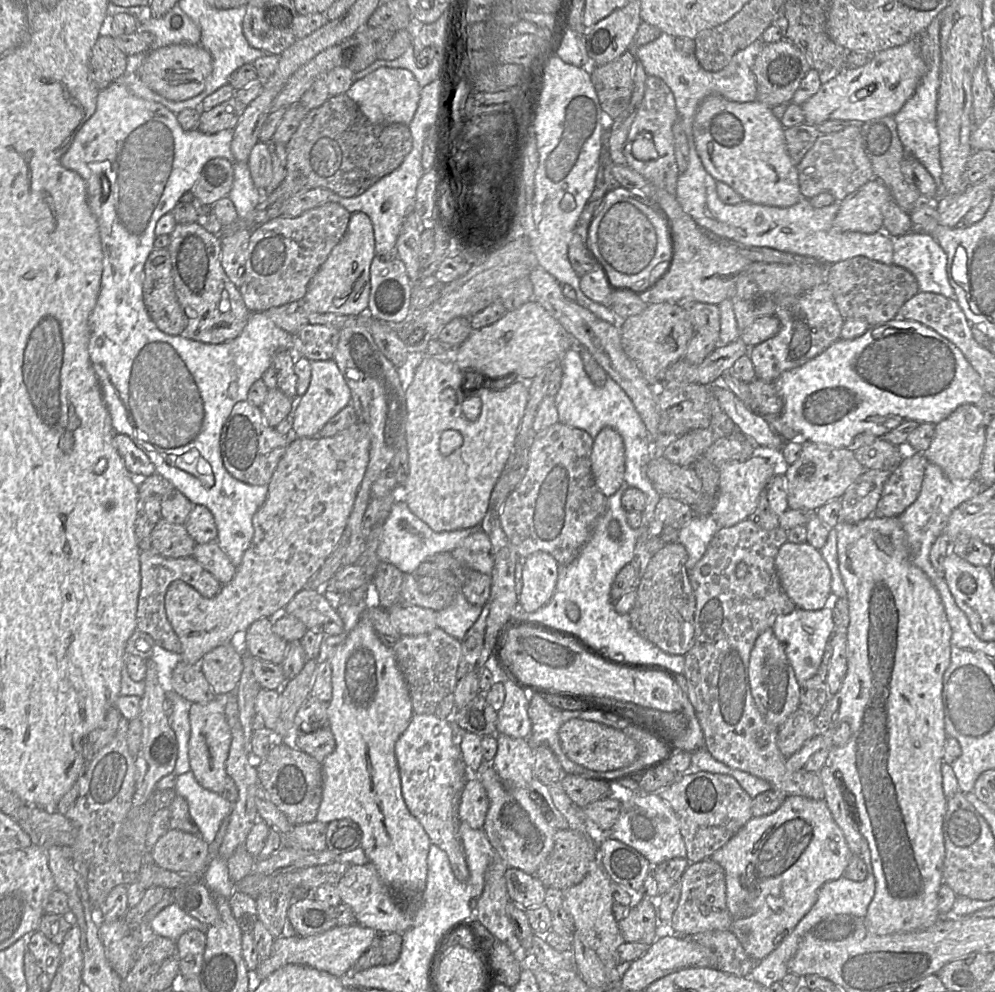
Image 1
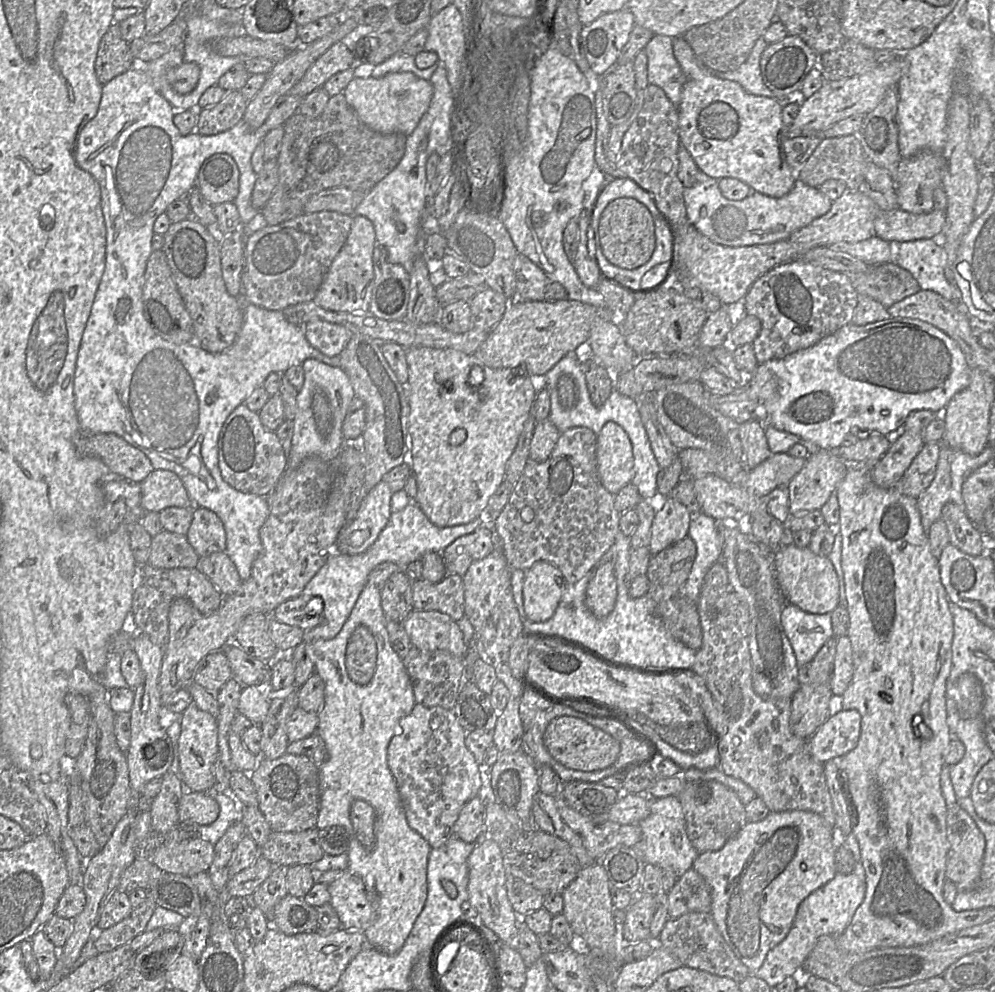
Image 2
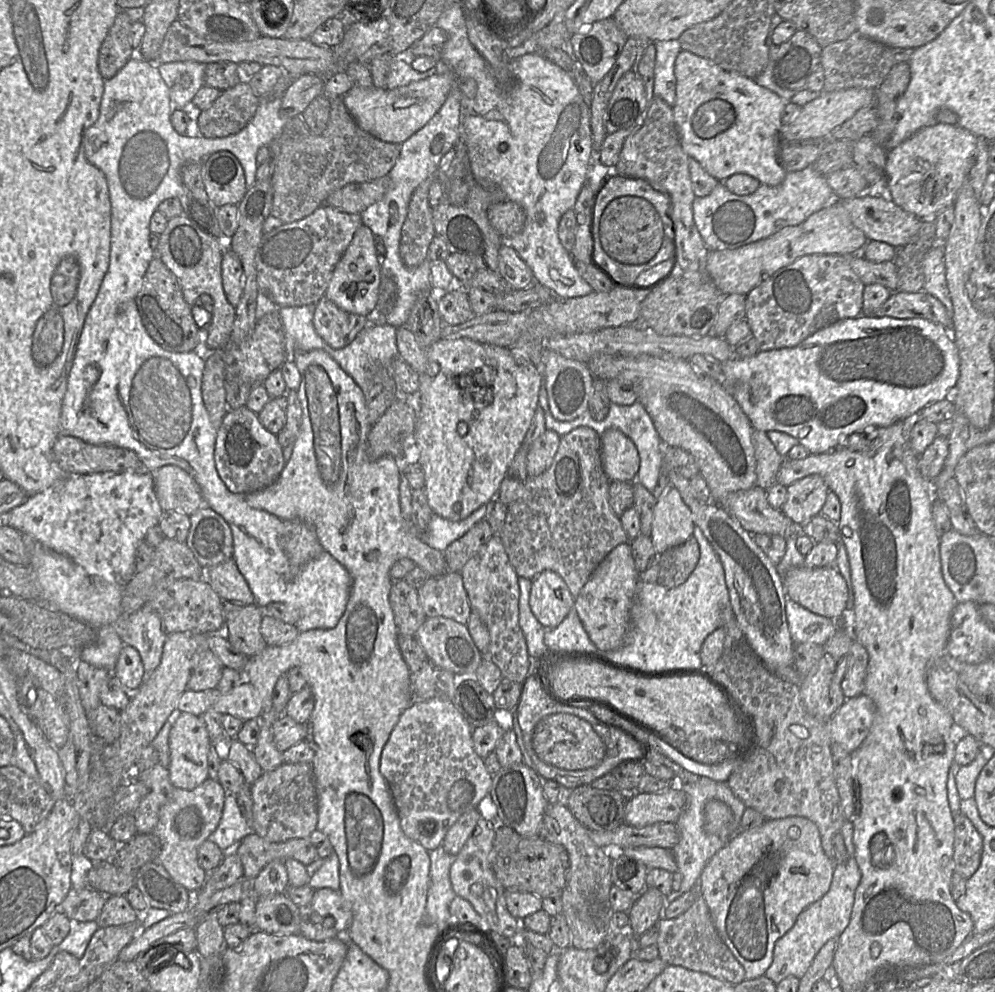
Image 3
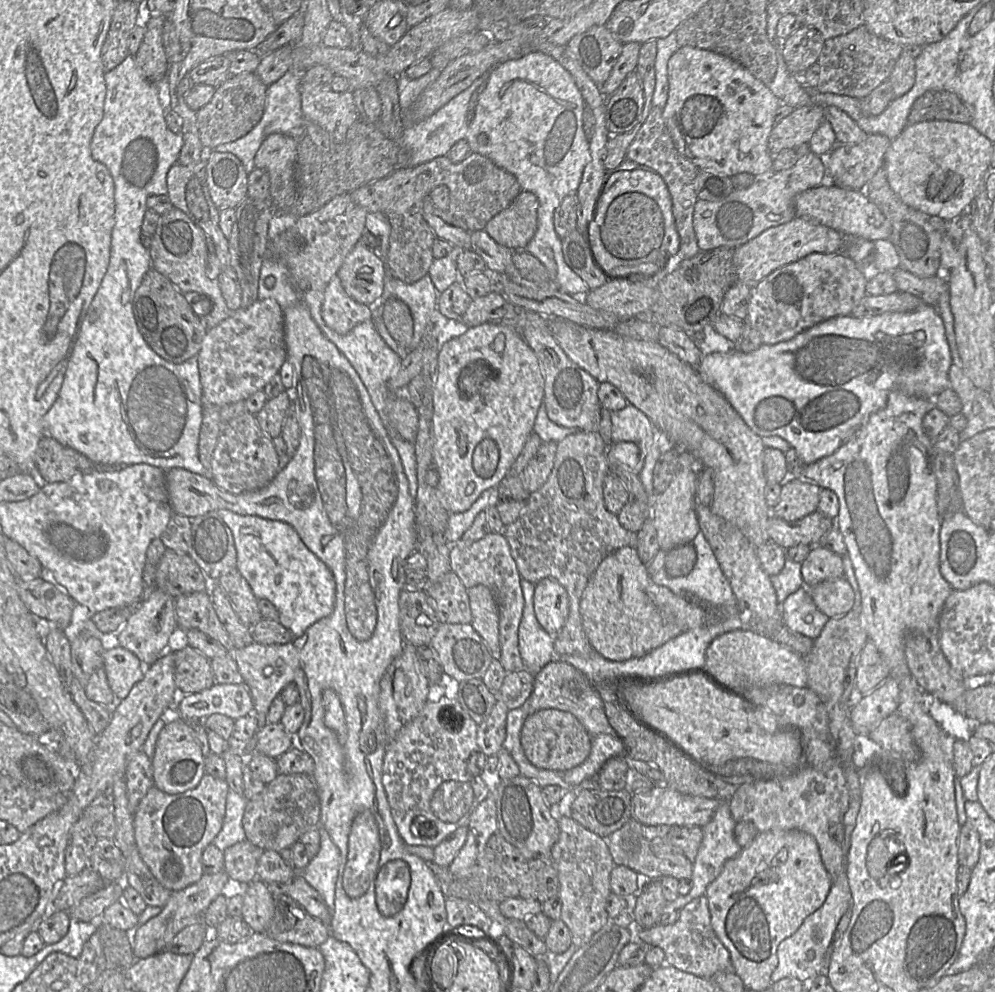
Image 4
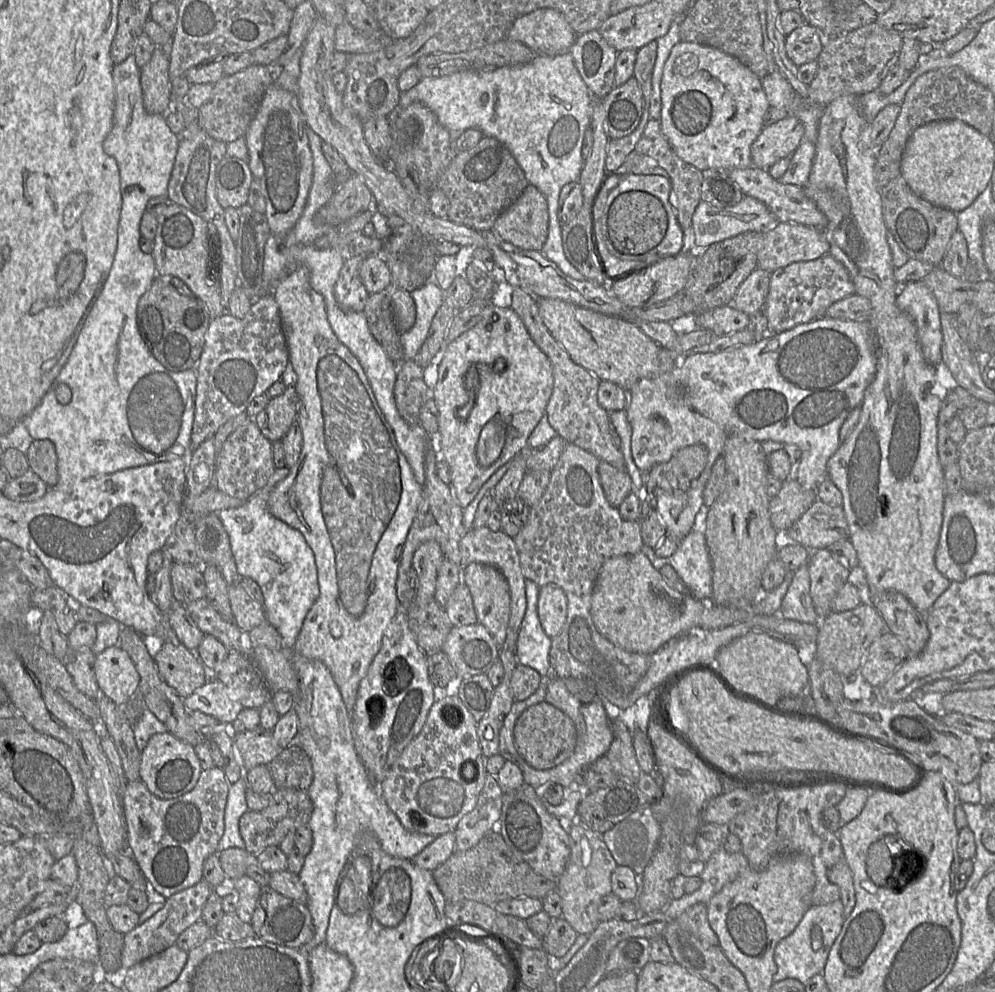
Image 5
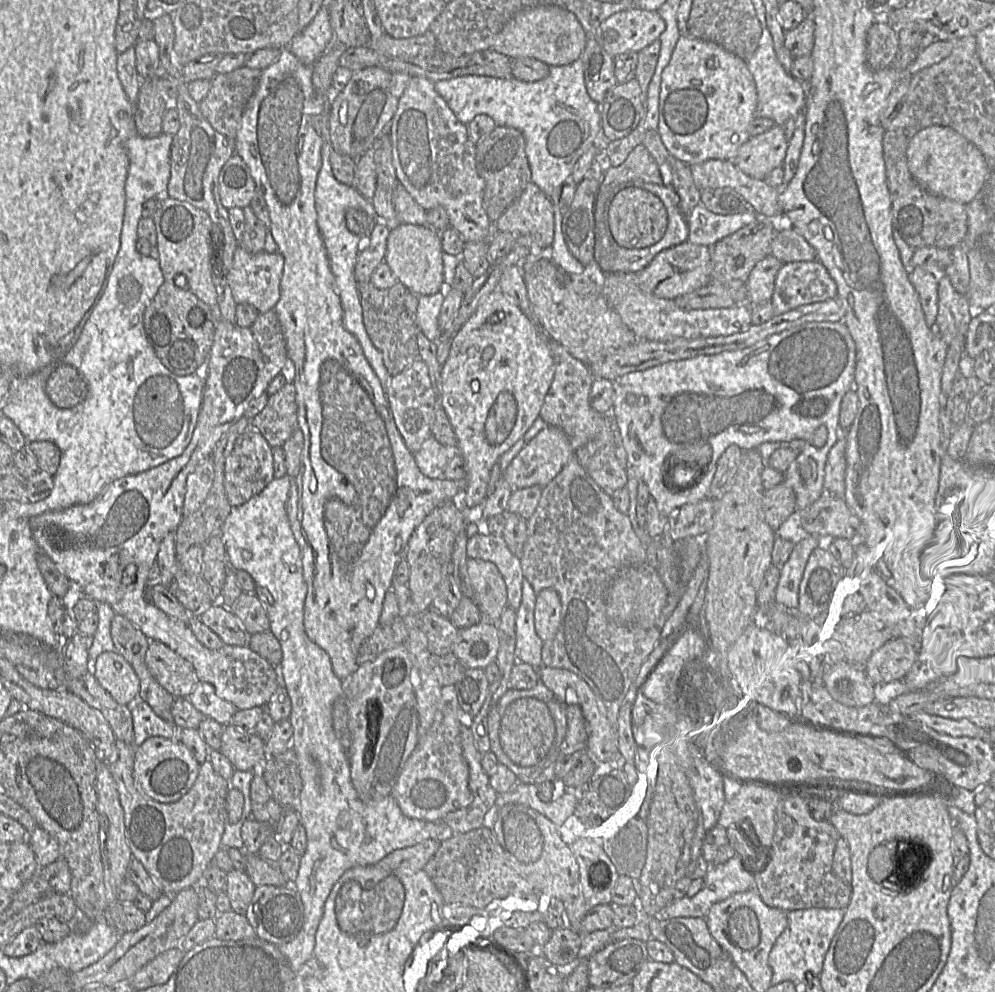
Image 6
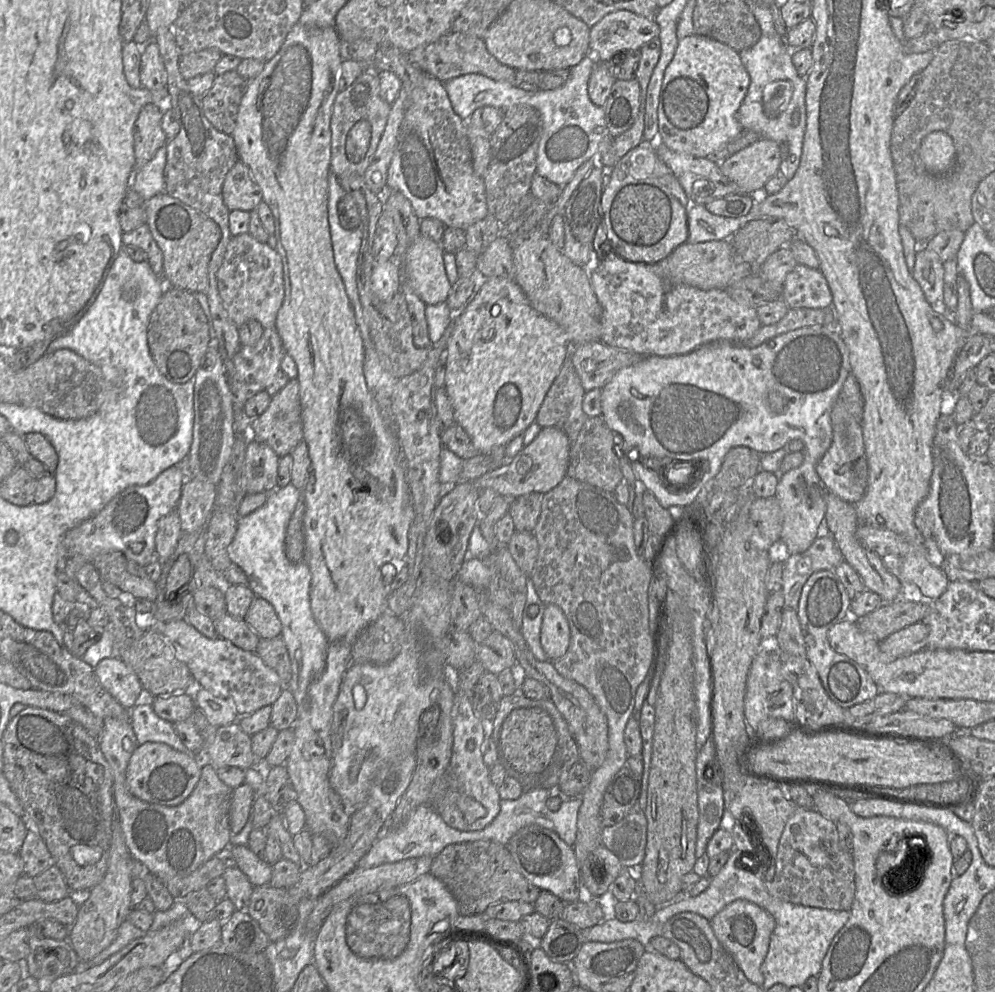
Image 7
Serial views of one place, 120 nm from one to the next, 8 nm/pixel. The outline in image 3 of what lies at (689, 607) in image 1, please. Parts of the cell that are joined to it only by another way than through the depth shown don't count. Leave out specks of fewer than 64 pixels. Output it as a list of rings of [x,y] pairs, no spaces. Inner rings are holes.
[[[694,537],[657,555],[659,572],[656,583],[672,589],[683,584],[694,570],[700,556]]]

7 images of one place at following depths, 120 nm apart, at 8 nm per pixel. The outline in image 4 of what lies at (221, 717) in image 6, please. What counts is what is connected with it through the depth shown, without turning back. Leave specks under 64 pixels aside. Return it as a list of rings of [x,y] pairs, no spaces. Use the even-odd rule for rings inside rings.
[[[243,681],[233,684],[215,682],[208,689],[179,696],[176,710],[189,722],[202,722],[213,714],[223,714],[237,720],[252,714],[254,704],[251,693]]]

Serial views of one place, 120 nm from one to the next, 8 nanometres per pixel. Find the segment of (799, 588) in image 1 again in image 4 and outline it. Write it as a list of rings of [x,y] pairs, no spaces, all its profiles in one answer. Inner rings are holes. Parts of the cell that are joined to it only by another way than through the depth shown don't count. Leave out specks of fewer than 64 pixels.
[[[845,577],[829,579],[808,588],[816,607],[829,619],[846,615],[854,605],[855,593]]]

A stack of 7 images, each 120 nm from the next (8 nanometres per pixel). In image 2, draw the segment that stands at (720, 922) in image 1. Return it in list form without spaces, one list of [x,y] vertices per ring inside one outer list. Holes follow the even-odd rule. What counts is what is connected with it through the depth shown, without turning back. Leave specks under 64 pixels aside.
[[[693,868],[679,877],[666,895],[669,920],[691,912],[711,911],[711,889],[704,878]]]

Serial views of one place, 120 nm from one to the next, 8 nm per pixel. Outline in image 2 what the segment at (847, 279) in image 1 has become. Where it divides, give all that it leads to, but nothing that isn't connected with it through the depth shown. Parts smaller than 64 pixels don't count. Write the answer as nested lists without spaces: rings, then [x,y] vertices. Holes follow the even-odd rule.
[[[893,262],[848,276],[858,295],[868,296],[886,309],[921,290],[914,276]]]

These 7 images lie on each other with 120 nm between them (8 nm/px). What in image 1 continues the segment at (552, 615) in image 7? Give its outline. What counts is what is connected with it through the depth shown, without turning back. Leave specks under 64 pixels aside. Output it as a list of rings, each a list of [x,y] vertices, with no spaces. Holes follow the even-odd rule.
[[[542,551],[524,560],[518,604],[525,612],[535,612],[550,601],[556,588],[559,567],[552,555]]]

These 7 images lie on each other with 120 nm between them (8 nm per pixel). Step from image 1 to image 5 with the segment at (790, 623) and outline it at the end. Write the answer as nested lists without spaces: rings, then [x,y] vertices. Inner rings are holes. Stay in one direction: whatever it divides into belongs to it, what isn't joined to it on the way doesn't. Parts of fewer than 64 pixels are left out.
[[[807,564],[794,571],[792,582],[782,600],[778,615],[788,620],[819,624],[810,595],[810,576]]]

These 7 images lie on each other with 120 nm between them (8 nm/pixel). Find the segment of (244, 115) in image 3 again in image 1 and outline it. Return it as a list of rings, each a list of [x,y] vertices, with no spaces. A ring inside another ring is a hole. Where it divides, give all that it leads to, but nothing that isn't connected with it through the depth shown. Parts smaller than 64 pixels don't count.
[[[234,96],[212,109],[201,110],[197,129],[204,134],[216,134],[222,130],[233,130],[245,107]]]

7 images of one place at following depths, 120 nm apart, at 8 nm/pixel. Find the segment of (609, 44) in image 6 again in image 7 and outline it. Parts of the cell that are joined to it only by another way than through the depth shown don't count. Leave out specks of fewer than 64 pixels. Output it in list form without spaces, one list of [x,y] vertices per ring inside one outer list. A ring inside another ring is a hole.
[[[619,10],[604,16],[590,28],[590,54],[599,62],[608,63],[616,54],[631,50],[640,50],[654,37],[658,37],[660,28],[654,18],[646,18],[627,10]]]

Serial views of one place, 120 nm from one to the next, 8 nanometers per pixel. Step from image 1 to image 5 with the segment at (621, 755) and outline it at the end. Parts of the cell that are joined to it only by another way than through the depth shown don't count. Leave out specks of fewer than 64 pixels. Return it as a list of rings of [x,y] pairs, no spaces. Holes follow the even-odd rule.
[[[543,701],[522,712],[514,726],[513,738],[518,753],[532,768],[546,770],[561,764],[573,753],[577,733],[573,721],[565,713]]]

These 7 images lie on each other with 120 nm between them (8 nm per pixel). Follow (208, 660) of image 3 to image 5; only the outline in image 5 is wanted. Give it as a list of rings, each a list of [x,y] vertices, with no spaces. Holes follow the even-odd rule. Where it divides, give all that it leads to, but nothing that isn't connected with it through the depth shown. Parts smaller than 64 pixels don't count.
[[[164,642],[154,662],[162,679],[183,699],[209,679],[196,652],[181,643]]]

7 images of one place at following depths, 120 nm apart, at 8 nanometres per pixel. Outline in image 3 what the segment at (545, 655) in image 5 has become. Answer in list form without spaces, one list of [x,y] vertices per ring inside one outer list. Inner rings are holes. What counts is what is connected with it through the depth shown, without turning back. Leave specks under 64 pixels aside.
[[[518,576],[519,625],[525,637],[529,656],[537,659],[548,649],[544,643],[545,628],[535,618],[529,606],[531,584],[532,580]]]

